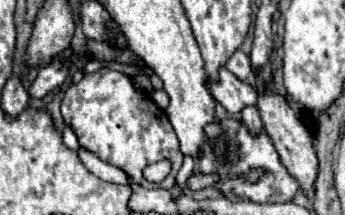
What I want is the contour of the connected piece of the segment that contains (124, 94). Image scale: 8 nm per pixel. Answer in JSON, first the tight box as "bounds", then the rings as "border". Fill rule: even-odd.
{"bounds":[62,68,182,190],"border":[[[106,68],[84,74],[78,84],[72,84],[66,90],[62,100],[62,116],[64,122],[74,130],[82,148],[96,154],[100,160],[124,170],[136,184],[164,190],[170,190],[176,184],[176,174],[182,166],[182,152],[176,140],[176,132],[166,112],[160,110],[148,94],[136,90],[130,76]],[[160,160],[170,160],[172,172],[160,184],[144,180],[142,170],[148,164]]]}

